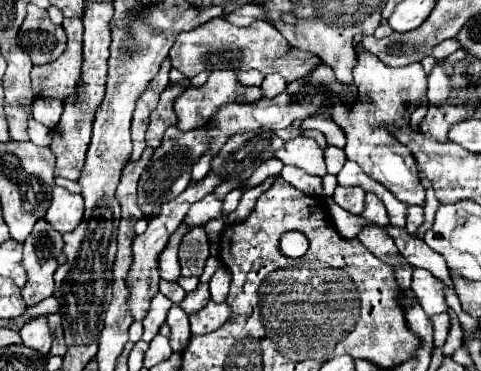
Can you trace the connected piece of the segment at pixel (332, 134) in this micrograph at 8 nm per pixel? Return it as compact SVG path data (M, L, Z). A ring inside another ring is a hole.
M308 117L300 125L302 130L315 129L322 131L326 141L334 147L344 147L346 145L346 137L344 131L328 117Z

